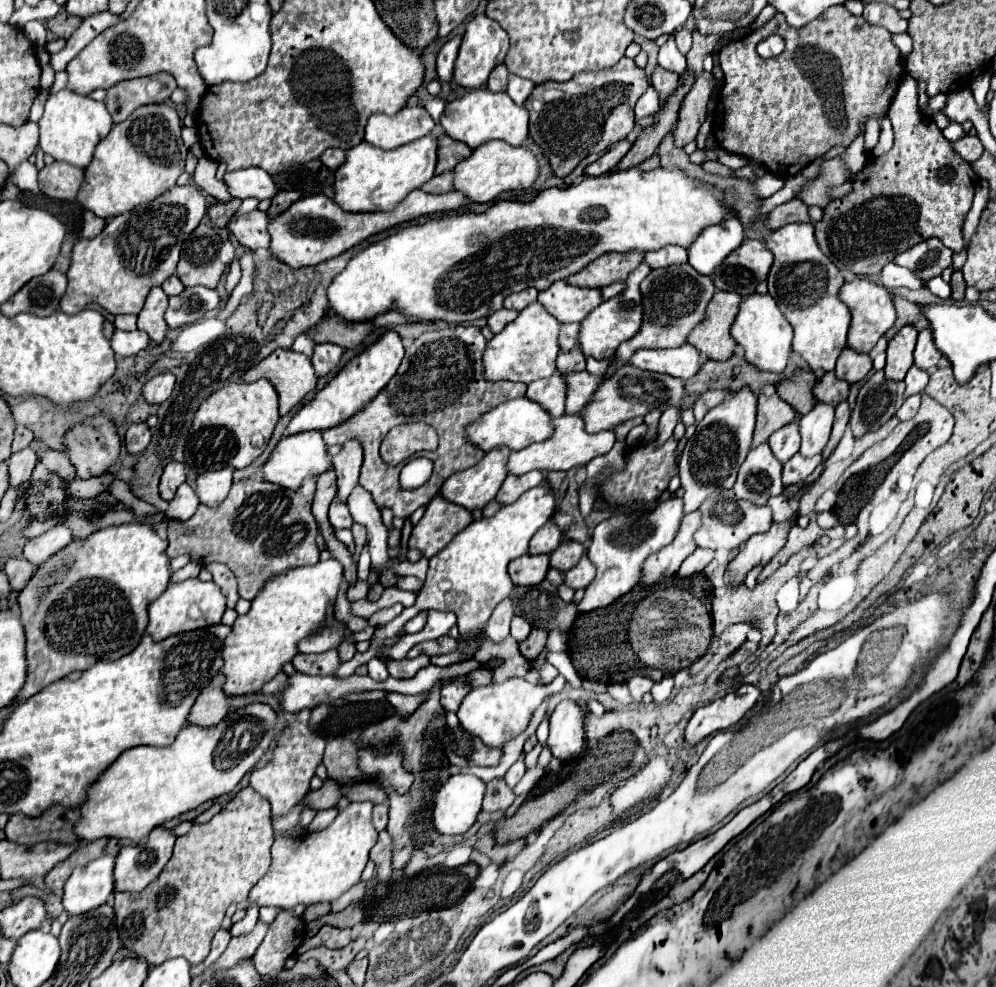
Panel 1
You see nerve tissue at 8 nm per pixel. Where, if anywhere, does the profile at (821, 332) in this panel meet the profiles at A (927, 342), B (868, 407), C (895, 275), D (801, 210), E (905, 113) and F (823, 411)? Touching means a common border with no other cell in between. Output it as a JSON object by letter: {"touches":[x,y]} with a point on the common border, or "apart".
{"A":"apart","B":"apart","C":"apart","D":{"touches":[789,223]},"E":{"touches":[822,250]},"F":"apart"}

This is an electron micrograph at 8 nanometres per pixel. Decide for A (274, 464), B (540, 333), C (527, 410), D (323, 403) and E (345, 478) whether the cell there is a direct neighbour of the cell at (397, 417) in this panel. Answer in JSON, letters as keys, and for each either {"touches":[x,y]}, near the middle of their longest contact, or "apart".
{"A":{"touches":[322,438]},"B":{"touches":[500,380]},"C":{"touches":[482,416]},"D":{"touches":[373,397]},"E":{"touches":[362,454]}}

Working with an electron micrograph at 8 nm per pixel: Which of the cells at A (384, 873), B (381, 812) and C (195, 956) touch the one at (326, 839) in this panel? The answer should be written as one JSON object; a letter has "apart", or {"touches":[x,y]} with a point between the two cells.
{"A":{"touches":[373,845]},"B":{"touches":[371,820]},"C":{"touches":[267,869]}}

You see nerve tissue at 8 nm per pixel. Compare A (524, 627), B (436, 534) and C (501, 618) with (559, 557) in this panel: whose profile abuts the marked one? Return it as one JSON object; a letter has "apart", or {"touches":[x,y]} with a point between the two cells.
{"A":"apart","B":"apart","C":"apart"}

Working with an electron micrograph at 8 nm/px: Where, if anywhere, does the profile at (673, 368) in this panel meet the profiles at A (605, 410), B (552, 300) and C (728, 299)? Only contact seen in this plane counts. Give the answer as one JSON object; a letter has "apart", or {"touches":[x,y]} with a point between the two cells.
{"A":{"touches":[655,372]},"B":"apart","C":{"touches":[696,349]}}

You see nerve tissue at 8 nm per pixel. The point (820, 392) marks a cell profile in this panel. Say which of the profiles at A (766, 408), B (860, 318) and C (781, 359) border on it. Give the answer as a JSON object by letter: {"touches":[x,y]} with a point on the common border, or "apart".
{"A":"apart","B":"apart","C":"apart"}

